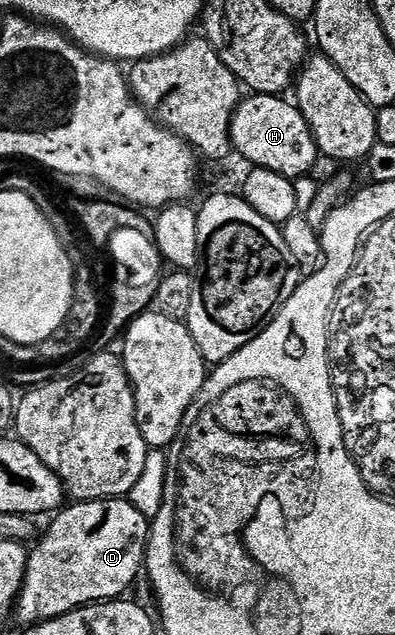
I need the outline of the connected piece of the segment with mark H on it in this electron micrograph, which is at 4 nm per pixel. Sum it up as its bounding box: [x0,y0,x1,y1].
[232,94,318,179]

